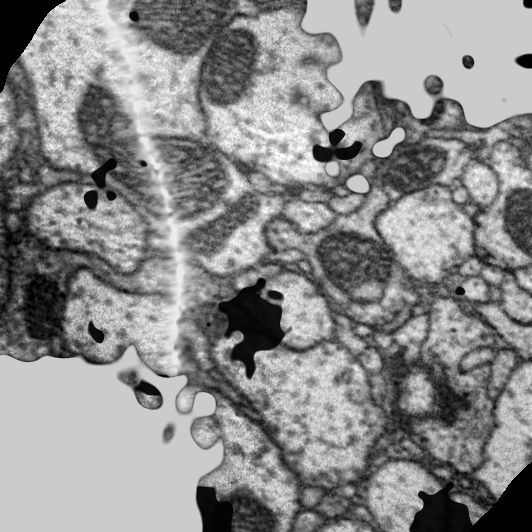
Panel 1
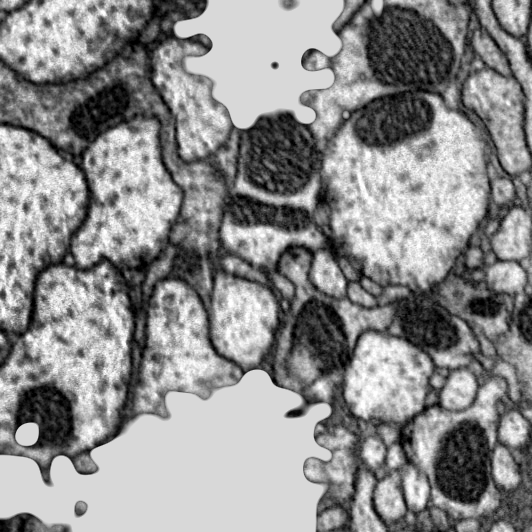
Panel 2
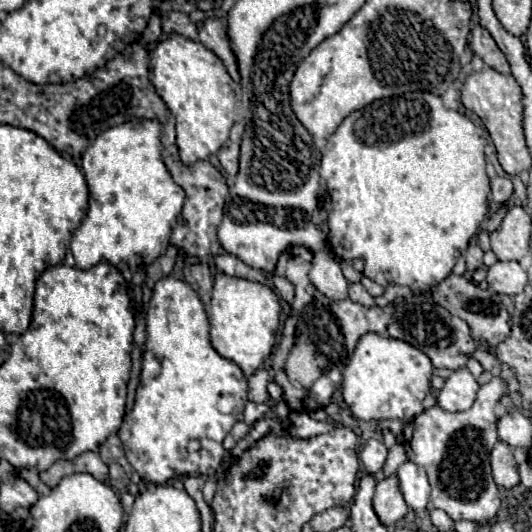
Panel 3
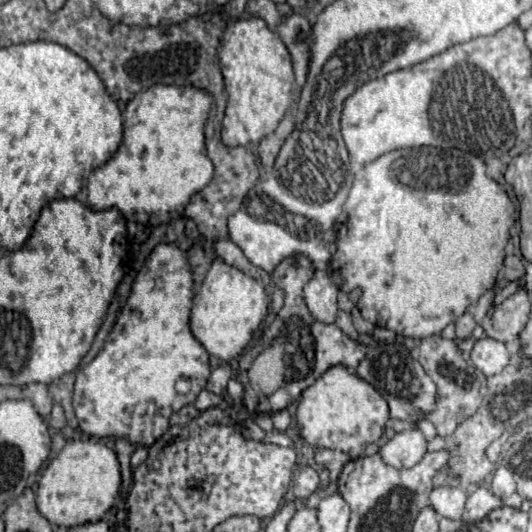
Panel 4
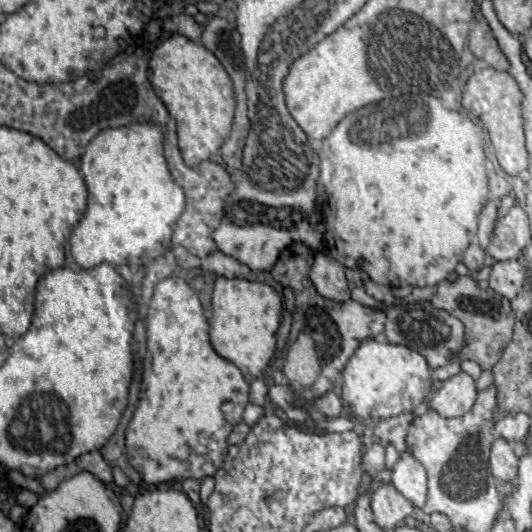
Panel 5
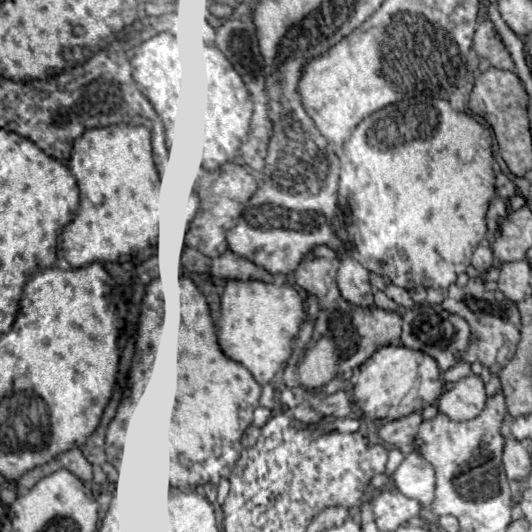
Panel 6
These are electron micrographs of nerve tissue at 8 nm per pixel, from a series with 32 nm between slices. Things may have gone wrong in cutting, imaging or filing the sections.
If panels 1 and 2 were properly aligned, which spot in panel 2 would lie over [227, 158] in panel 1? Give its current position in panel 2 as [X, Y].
[321, 174]

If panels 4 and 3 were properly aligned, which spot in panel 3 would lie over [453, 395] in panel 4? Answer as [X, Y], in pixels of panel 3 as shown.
[485, 327]

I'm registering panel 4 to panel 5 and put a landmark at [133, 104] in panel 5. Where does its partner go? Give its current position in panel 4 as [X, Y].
[193, 69]

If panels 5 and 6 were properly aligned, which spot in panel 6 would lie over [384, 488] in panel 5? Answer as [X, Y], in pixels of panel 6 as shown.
[387, 488]

